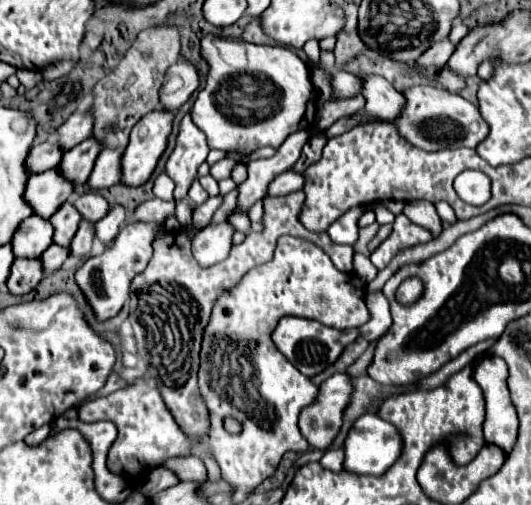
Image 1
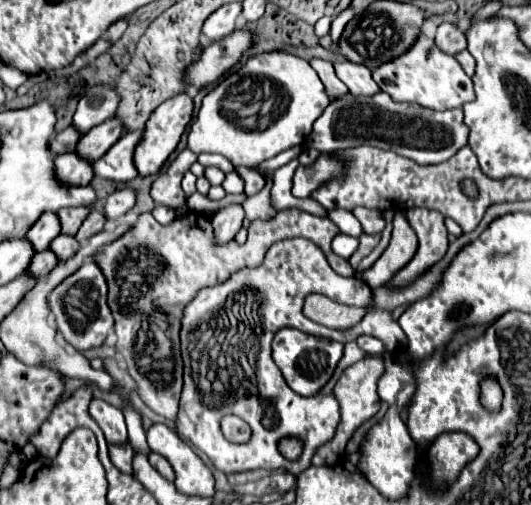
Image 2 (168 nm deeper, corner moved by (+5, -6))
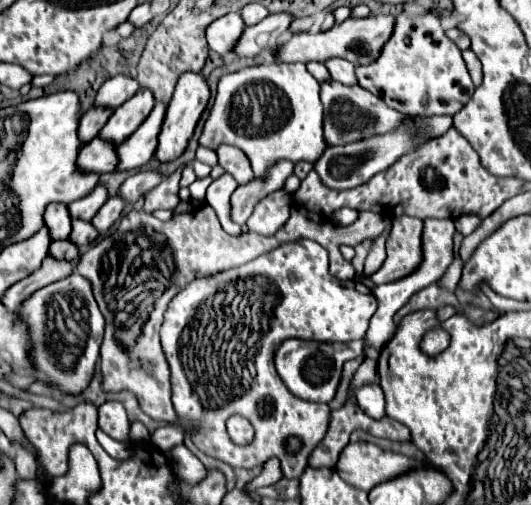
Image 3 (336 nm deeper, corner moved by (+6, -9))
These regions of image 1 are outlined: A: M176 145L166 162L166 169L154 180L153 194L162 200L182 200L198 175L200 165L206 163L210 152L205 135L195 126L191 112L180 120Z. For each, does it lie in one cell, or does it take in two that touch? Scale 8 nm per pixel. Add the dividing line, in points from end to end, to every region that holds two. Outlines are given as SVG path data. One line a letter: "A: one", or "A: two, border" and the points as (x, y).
A: two, border (165, 170), (174, 184), (174, 189), (171, 192), (173, 198)

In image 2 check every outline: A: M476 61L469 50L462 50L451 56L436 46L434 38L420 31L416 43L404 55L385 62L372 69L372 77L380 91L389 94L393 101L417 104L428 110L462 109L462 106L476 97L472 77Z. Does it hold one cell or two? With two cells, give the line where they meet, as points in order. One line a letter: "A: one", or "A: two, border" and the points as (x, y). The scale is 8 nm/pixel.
A: two, border (454, 54), (456, 61), (471, 77)

